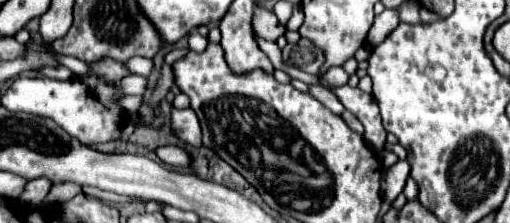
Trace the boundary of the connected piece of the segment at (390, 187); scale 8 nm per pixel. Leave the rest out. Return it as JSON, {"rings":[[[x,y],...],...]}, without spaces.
{"rings":[[[397,162],[397,164],[393,164],[391,168],[385,170],[383,182],[381,182],[381,192],[383,192],[385,202],[391,204],[397,198],[397,194],[403,192],[405,182],[409,178],[409,172],[411,172],[409,162]]]}

